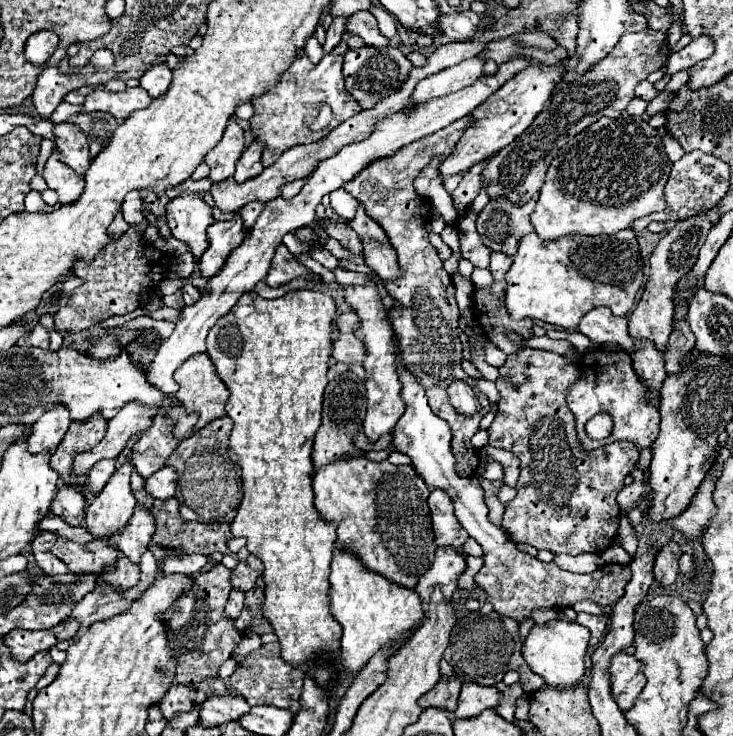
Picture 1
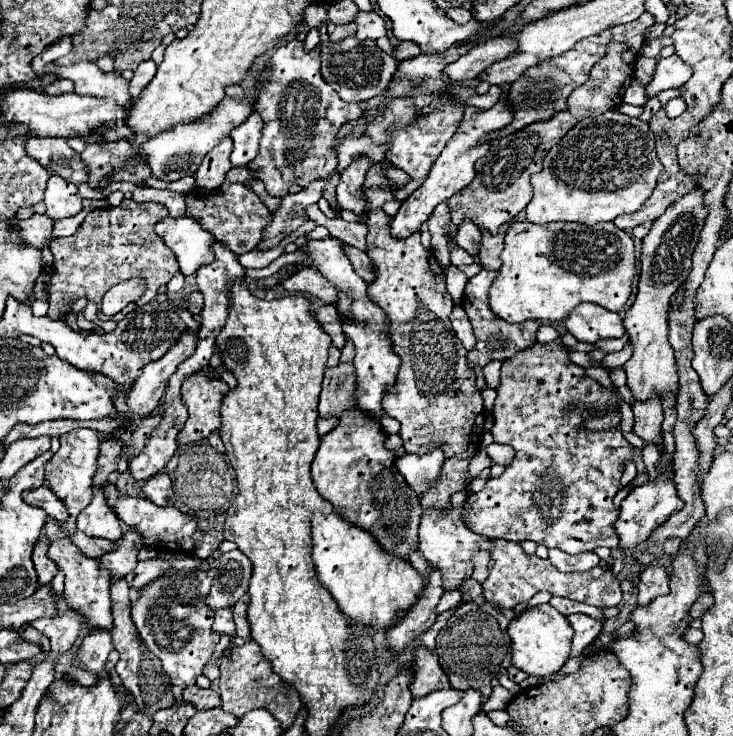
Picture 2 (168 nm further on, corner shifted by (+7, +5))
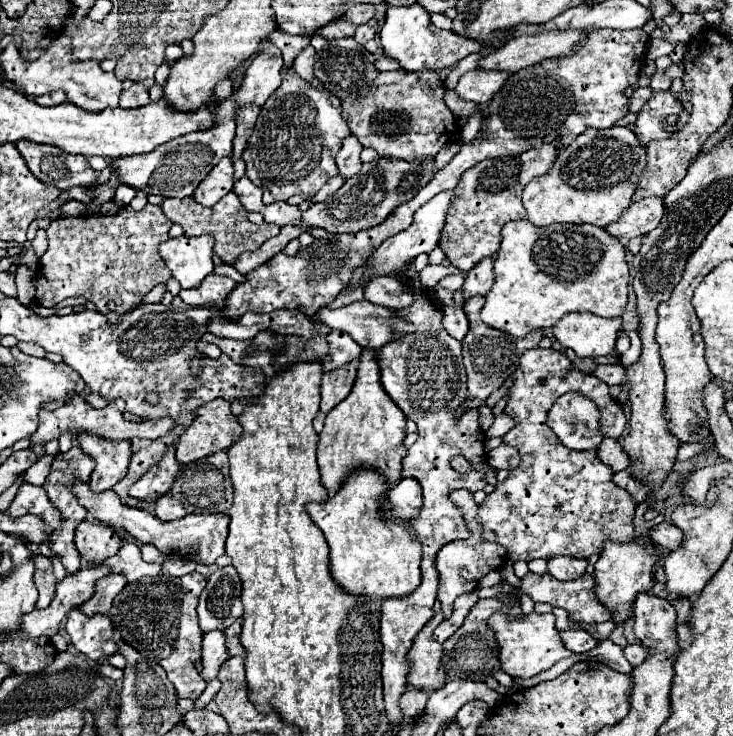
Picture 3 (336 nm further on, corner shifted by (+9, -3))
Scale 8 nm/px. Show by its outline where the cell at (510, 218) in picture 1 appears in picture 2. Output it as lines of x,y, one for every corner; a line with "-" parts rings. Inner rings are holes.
504,231
496,237
488,237
488,233
482,233
482,249
478,253
482,269
500,269
500,253
504,247

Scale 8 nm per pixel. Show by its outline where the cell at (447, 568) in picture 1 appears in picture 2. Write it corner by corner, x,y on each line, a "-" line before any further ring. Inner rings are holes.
430,569
428,579
430,579
428,587
418,597
418,601
410,609
410,613
396,627
388,629
388,633
386,633
388,645
390,645
390,649
394,653
402,653
410,641
414,641
418,635
426,633
434,625
434,621
436,621
434,607
436,607
438,599
444,593
440,571
438,569

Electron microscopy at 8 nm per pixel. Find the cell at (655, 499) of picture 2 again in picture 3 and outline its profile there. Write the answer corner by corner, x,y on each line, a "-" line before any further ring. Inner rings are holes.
650,531
640,537
632,537
630,541
606,541
604,551
600,553
598,563
594,565
596,573
596,595
598,599
612,611
612,619
616,623
626,621
632,615
632,601
638,593
652,589
652,567
658,561
658,545
650,539

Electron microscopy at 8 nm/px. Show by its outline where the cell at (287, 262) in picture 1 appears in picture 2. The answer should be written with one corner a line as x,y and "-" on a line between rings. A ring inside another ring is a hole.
304,267
300,269
300,273
294,273
294,277
284,279
282,287
290,293
302,293
306,297
316,297
328,305
338,303
338,289
312,267

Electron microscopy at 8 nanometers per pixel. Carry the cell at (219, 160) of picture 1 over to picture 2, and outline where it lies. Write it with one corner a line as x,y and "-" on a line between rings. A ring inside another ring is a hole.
226,137
224,141
220,141
220,145
216,145
216,149
212,149
212,153
208,153
208,157
204,157
200,169
196,171
198,187
216,189
222,185
226,173
232,169
230,153
232,153
232,139

